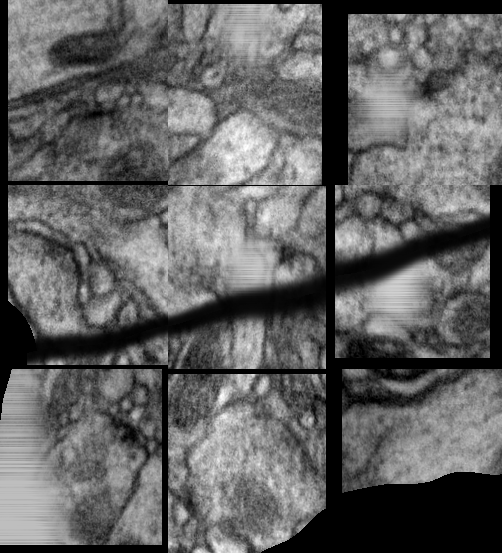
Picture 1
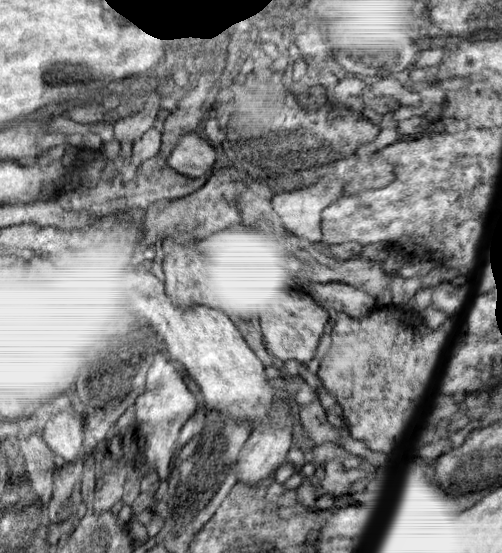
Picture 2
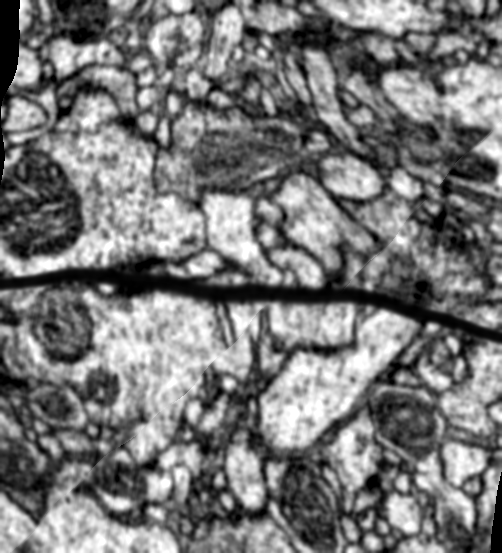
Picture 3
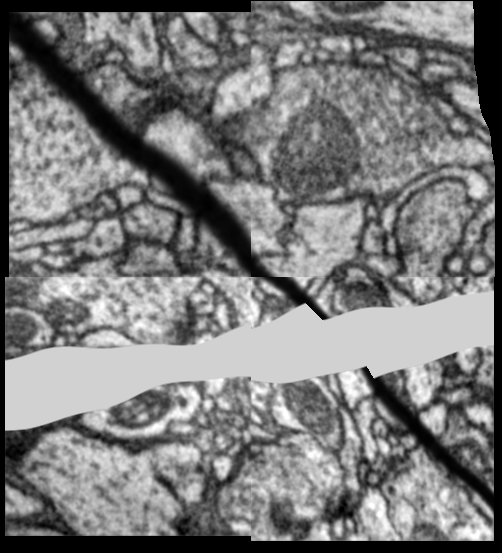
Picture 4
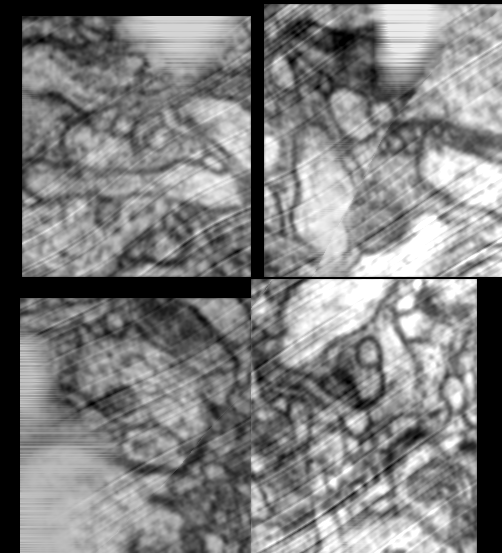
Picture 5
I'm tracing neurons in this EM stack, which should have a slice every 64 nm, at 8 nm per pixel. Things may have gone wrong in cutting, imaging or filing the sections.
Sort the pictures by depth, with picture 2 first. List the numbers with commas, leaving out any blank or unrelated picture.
2, 3, 1, 4, 5

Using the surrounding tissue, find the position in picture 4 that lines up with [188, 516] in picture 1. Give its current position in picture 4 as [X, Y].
[344, 525]

